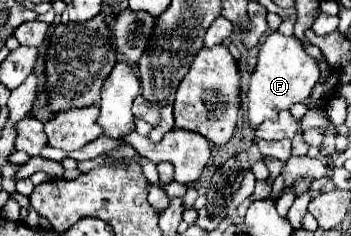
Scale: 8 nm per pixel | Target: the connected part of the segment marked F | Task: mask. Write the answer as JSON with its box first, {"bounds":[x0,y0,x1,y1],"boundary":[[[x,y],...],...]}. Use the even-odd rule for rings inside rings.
{"bounds":[247,32,319,130],"boundary":[[[279,32],[269,34],[261,44],[257,66],[251,74],[247,92],[247,112],[251,130],[255,130],[263,120],[275,118],[277,112],[289,110],[297,102],[305,102],[311,96],[311,90],[317,84],[317,80],[319,80],[319,66],[303,50],[303,44],[295,36],[283,36]]]}

